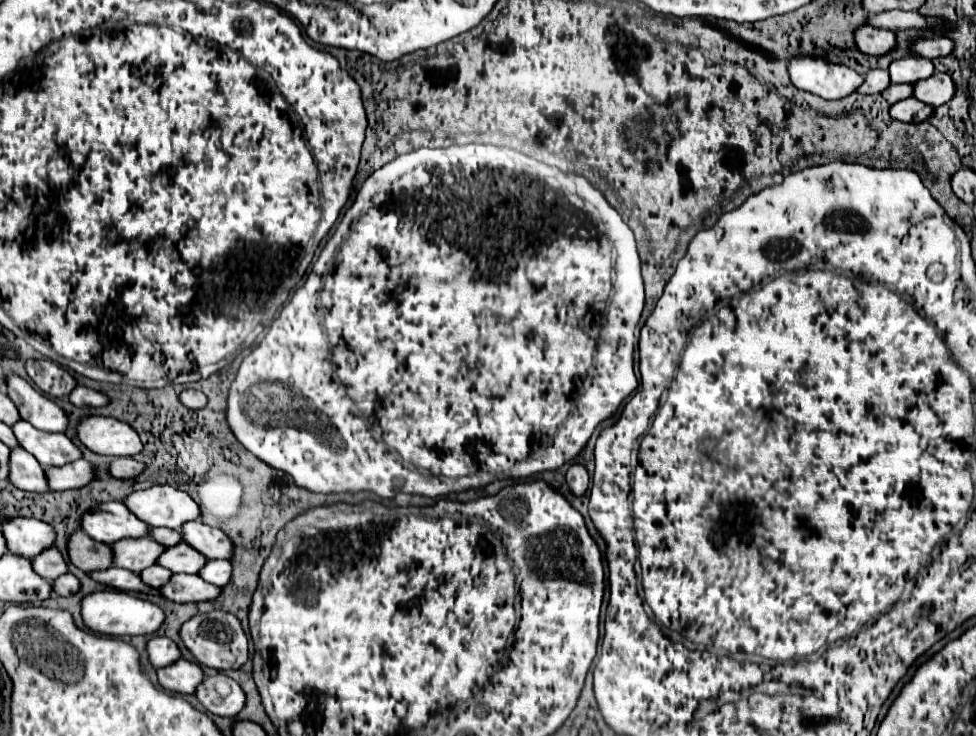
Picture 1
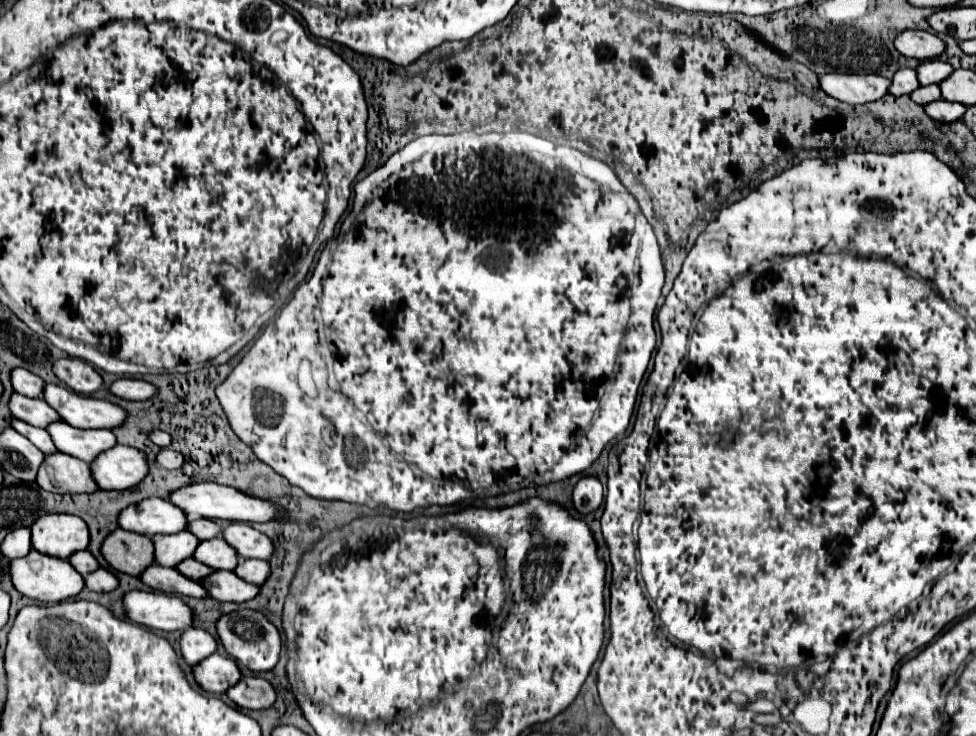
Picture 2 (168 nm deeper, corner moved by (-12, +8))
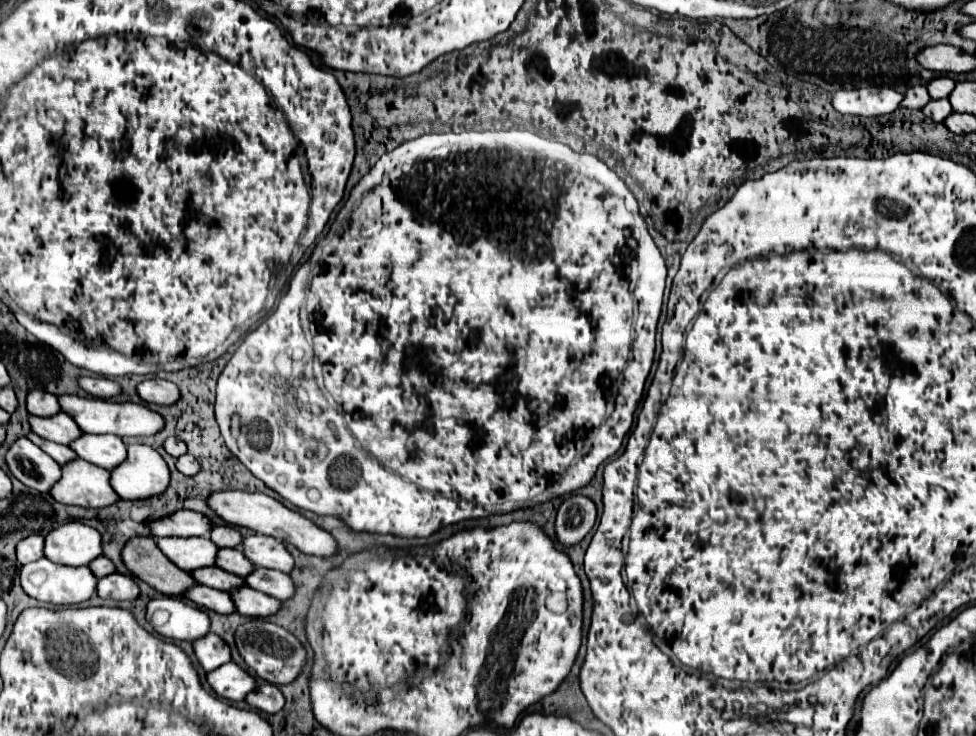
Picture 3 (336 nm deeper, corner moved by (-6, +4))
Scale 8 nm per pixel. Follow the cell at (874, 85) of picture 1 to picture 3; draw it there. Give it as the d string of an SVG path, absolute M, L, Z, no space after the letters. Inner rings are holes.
M912 86L910 90L906 90L904 100L900 102L900 106L906 106L906 108L922 108L926 102L930 102L930 96L928 96L926 86Z

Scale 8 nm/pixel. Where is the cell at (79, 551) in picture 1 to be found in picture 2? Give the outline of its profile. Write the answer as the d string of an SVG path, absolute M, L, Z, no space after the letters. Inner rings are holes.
M122 528L104 540L102 554L114 570L130 576L140 576L148 566L154 564L152 540Z

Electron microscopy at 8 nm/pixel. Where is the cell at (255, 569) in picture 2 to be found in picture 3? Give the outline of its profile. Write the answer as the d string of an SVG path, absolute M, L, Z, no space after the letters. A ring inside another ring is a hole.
M254 568L246 576L246 584L254 590L260 590L264 594L270 594L278 600L286 600L294 594L294 584L288 574L278 572L278 570L268 570L268 568Z

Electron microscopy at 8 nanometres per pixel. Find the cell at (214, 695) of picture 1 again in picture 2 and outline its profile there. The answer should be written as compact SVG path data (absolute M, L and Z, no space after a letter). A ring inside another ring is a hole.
M244 678L244 682L232 686L226 694L234 704L250 710L264 710L276 702L276 690L264 678Z

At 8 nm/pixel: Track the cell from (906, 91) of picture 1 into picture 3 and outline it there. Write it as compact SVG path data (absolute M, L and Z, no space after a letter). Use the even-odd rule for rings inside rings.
M946 98L942 100L930 100L924 108L922 108L922 114L926 114L928 118L932 118L934 122L944 122L944 118L948 114L952 114L952 106Z

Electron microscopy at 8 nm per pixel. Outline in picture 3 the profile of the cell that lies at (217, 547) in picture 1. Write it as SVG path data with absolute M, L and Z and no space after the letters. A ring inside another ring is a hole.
M250 534L242 540L242 554L254 564L262 568L272 568L280 572L290 572L294 568L294 560L284 548L280 540L274 540L270 536Z

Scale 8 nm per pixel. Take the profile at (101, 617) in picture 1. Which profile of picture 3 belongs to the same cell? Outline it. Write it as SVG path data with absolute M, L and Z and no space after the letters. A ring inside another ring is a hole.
M154 598L146 604L146 620L152 628L172 640L196 640L210 632L206 612L186 604L180 598Z

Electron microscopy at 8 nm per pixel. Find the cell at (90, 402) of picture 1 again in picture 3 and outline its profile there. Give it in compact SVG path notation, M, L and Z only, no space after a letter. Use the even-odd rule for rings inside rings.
M144 380L136 386L138 396L148 404L174 404L178 400L178 388L176 384L168 380Z

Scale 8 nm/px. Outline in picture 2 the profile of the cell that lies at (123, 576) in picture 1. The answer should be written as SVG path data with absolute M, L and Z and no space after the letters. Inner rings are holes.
M156 564L156 566L150 566L148 570L144 570L140 580L154 590L192 596L192 598L208 598L208 592L202 582L186 578L176 568L166 568L166 566Z

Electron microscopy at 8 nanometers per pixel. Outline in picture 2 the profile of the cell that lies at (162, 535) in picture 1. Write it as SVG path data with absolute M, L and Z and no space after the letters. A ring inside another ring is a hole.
M198 518L198 520L192 520L190 522L190 530L200 540L210 540L210 538L220 536L222 530L224 530L224 526L218 524L218 522L214 522L214 520L208 520L208 518Z

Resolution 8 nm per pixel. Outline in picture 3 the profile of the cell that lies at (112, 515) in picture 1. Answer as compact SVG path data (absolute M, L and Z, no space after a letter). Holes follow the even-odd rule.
M176 510L170 516L152 520L146 524L150 528L152 538L162 536L206 536L210 532L212 522L198 512L192 510Z

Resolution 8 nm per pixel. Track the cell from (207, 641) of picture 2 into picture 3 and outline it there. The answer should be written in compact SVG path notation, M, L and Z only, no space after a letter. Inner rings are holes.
M206 634L194 640L192 648L194 648L196 660L206 672L230 662L230 648L216 634Z

